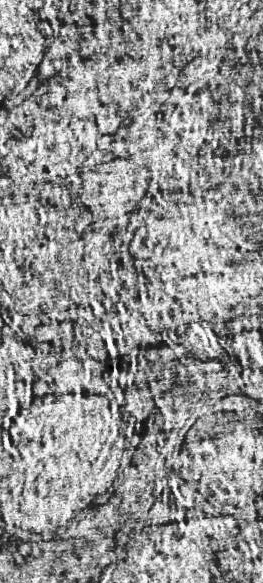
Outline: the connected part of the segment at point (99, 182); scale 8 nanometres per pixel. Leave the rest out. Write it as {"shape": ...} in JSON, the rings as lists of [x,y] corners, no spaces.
{"shape":[[[111,159],[111,161],[99,163],[85,175],[81,199],[95,217],[115,219],[131,213],[138,207],[148,190],[149,182],[149,173],[143,167],[137,167],[127,159]]]}

